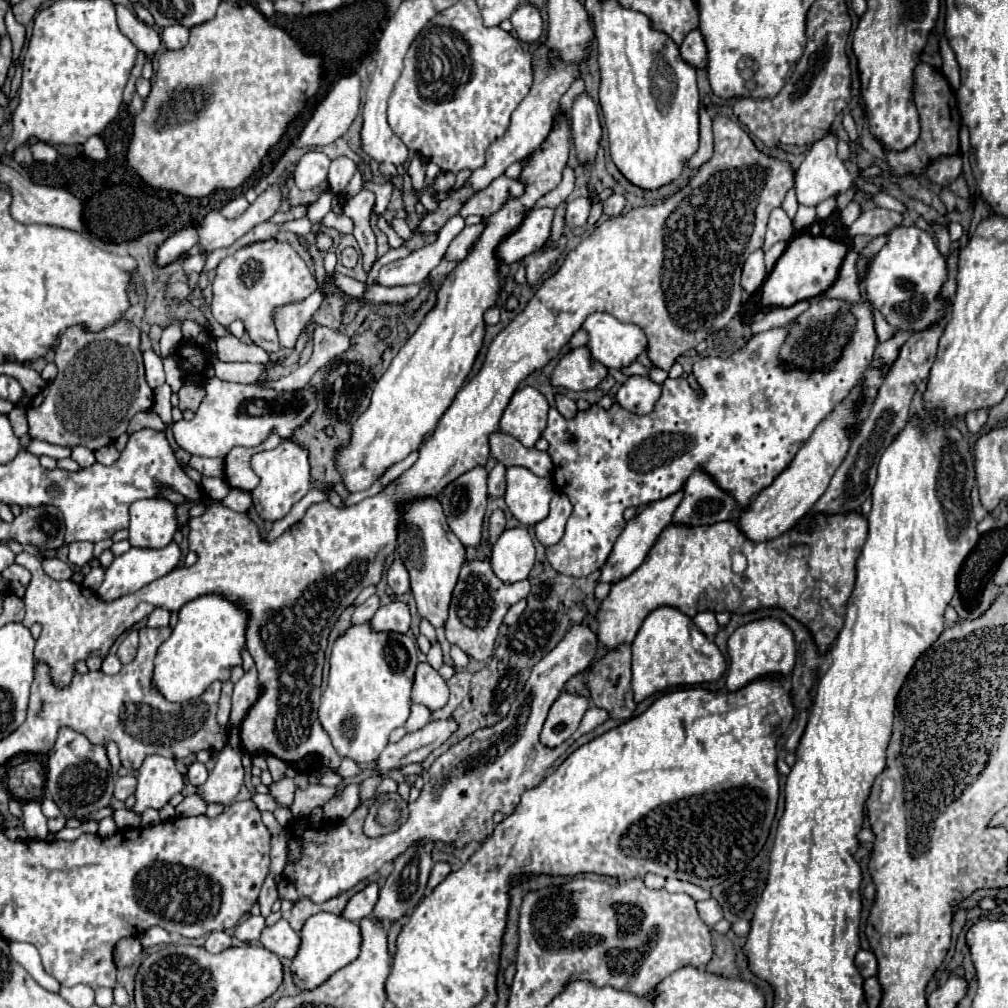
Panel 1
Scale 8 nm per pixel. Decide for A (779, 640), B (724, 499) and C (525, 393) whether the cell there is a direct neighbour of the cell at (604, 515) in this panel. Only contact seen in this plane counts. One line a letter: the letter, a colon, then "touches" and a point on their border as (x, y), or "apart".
A: apart
B: touches (714, 480)
C: touches (546, 421)

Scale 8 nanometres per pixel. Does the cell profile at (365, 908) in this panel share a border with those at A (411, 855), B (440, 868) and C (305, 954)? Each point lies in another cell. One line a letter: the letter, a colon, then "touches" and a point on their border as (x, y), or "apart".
A: touches (377, 898)
B: apart
C: touches (349, 919)

